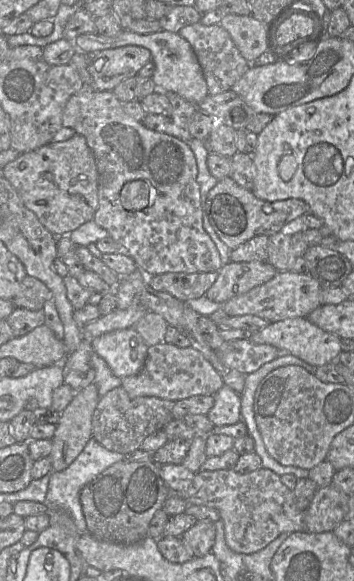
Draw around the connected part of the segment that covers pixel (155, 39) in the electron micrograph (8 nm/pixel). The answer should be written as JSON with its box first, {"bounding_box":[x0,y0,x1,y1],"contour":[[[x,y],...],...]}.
{"bounding_box":[74,29,209,105],"contour":[[[123,29],[116,36],[104,36],[99,33],[82,34],[75,39],[74,44],[79,51],[86,54],[94,54],[101,50],[127,45],[145,47],[151,52],[152,60],[155,64],[152,79],[159,91],[174,92],[195,105],[198,105],[209,95],[207,83],[197,56],[189,42],[178,33],[161,29],[156,33],[138,34],[128,29]]]}

